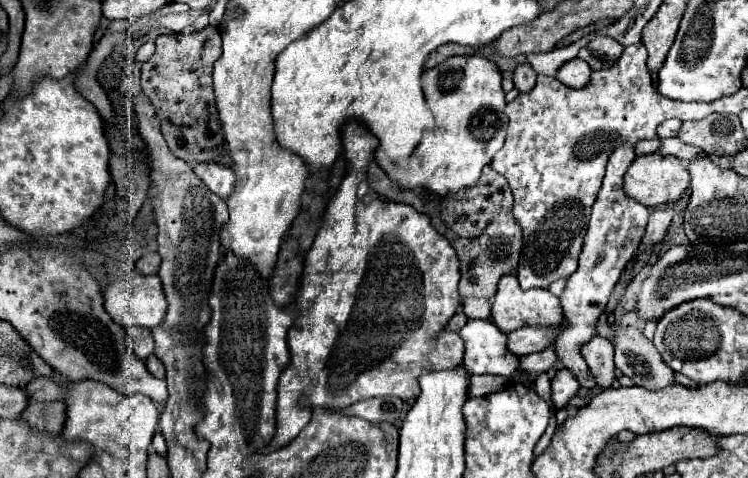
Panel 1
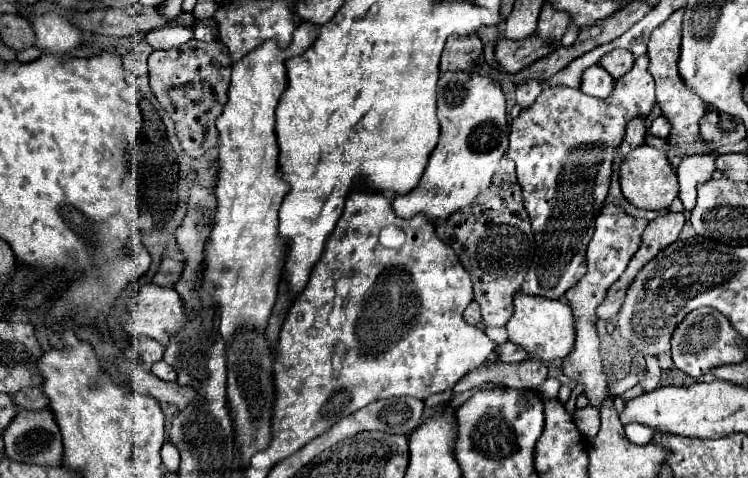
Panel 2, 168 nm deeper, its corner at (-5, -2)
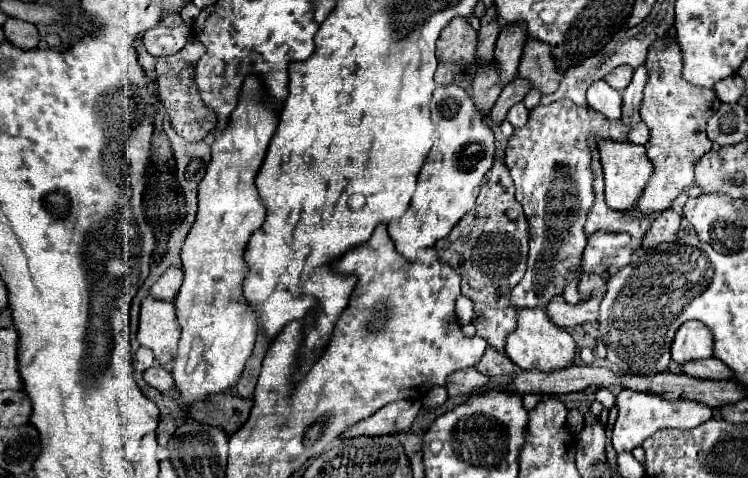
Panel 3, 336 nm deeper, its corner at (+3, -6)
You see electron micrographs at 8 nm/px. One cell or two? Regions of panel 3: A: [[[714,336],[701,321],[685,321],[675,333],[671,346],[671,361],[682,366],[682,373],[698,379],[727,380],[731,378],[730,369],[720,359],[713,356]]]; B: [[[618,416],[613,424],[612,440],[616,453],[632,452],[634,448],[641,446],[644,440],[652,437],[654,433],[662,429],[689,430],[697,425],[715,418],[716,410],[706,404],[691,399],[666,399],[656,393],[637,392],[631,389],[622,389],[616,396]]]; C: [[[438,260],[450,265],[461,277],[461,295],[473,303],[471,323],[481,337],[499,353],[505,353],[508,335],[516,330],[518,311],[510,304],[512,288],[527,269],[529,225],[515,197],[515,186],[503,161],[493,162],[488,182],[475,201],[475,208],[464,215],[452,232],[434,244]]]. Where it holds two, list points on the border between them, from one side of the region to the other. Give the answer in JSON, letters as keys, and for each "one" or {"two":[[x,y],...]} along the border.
{"A":{"two":[[712,356],[688,360],[681,365]]},"B":"one","C":"one"}

